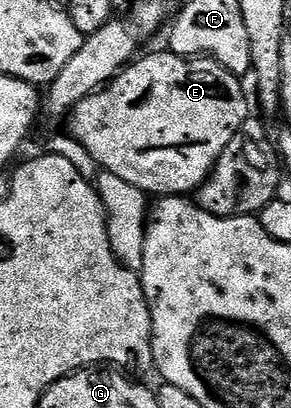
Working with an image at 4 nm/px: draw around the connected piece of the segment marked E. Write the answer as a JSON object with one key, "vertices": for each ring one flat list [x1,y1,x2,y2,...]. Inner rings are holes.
{"vertices":[[170,50,155,52,152,56,142,56,140,55,134,62,128,63,110,84,96,90,93,95,86,96,81,102,77,102,77,106,72,108,69,113,69,121,71,120,69,132,77,142,81,142,81,146,85,146,85,150,89,150,89,154,93,154,93,158,99,163,102,171,117,174,117,178,129,182,129,186,137,186,142,192,155,198,187,196,194,193,207,181,209,174,215,168,217,158,225,150,225,146,229,146,229,142,233,142,235,135,242,129,243,123,249,119,247,96,243,93,244,81,240,77,234,76,228,68,210,58,177,56]]}

